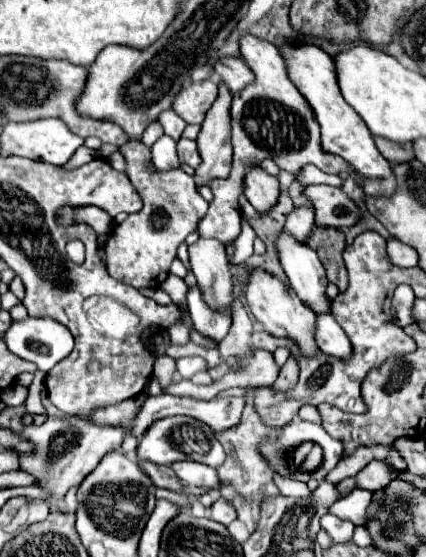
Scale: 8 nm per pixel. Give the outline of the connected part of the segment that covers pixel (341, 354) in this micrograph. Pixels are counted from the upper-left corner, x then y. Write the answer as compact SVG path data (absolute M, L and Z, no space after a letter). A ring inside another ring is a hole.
M331 314L317 316L317 344L321 352L329 356L337 356L339 360L347 360L353 354L349 338L345 336L343 328L333 320Z

